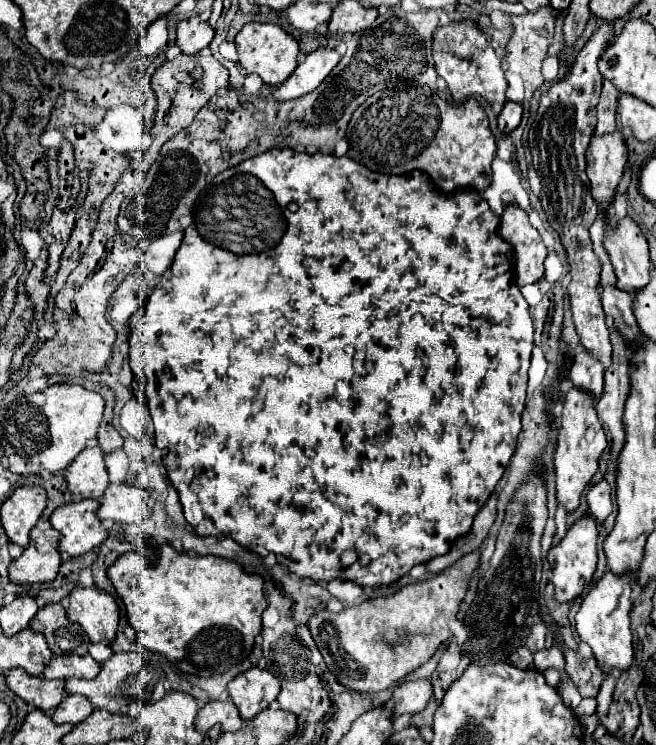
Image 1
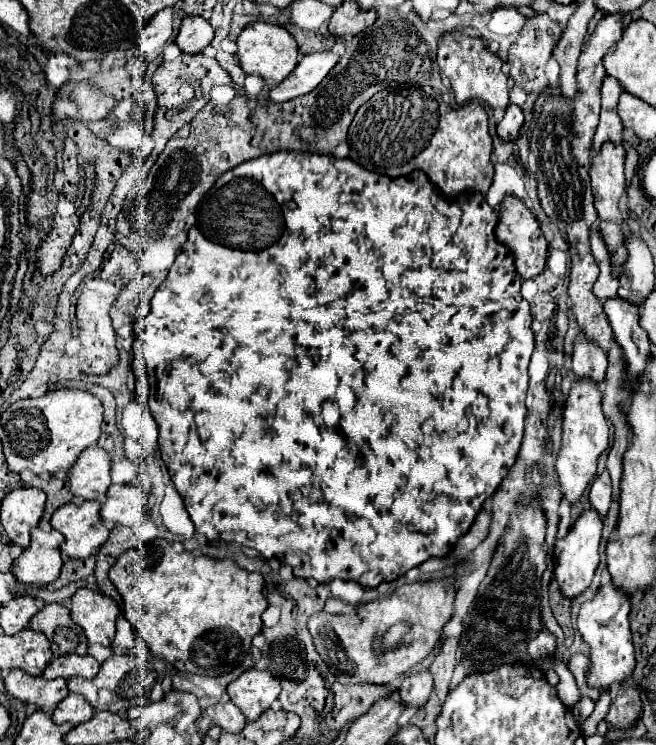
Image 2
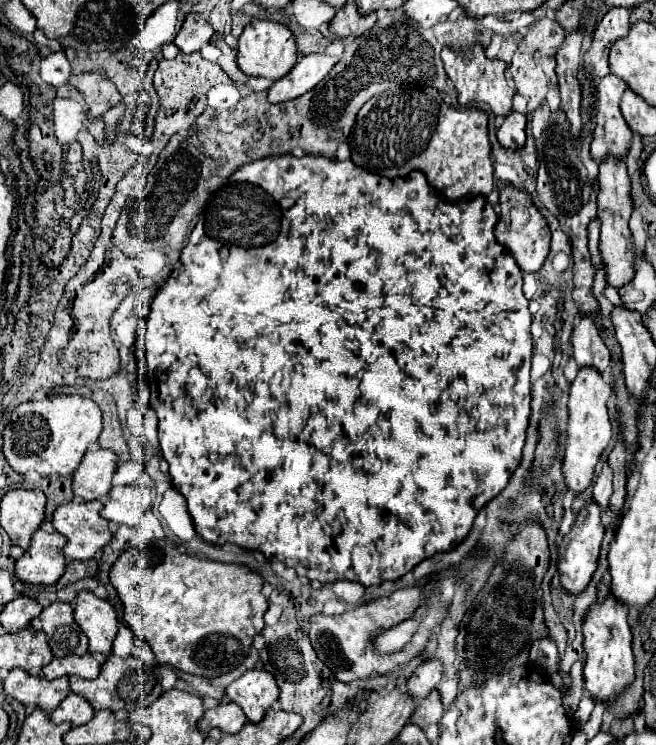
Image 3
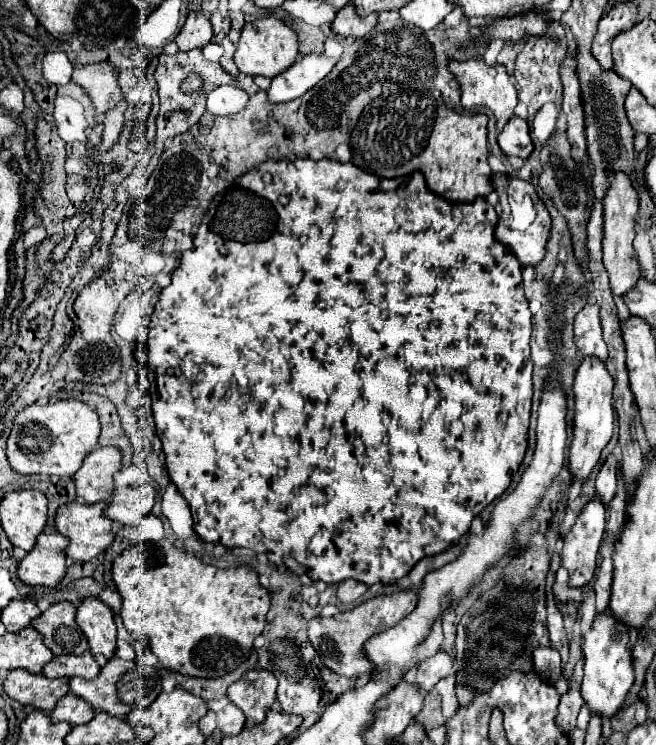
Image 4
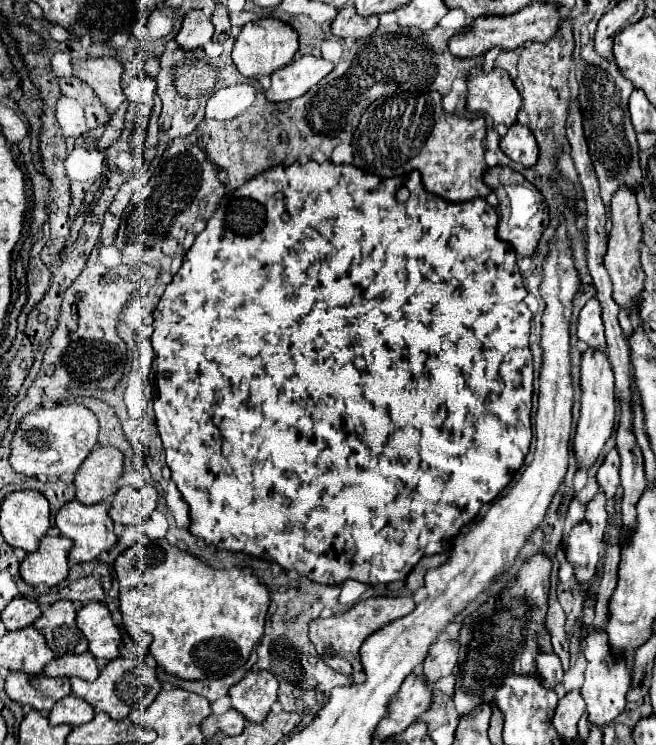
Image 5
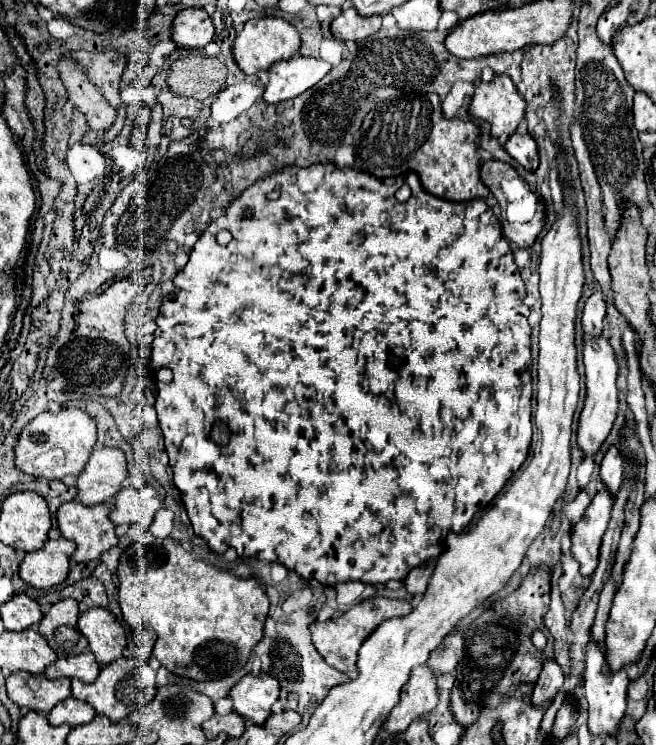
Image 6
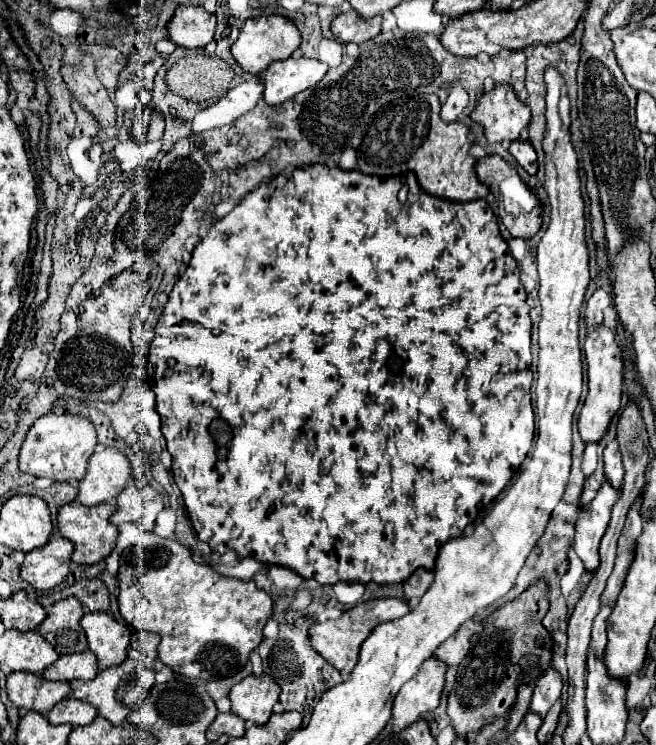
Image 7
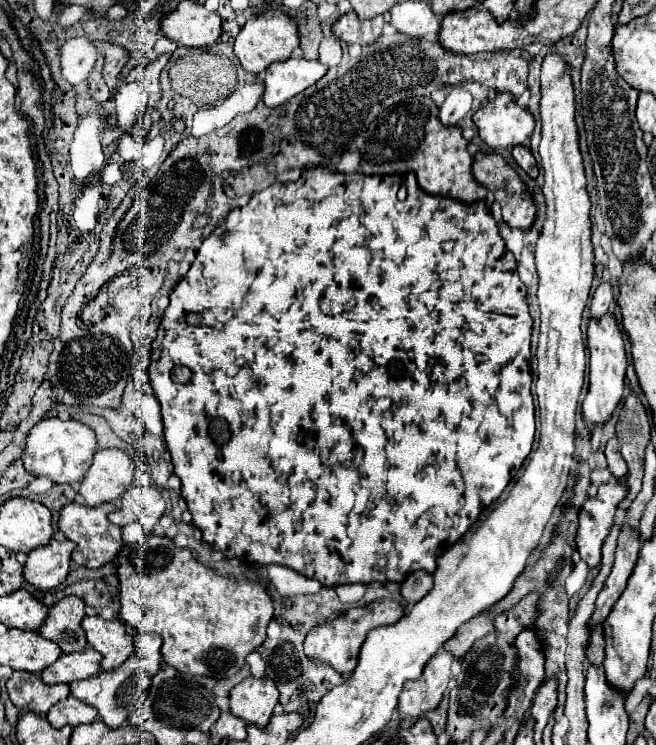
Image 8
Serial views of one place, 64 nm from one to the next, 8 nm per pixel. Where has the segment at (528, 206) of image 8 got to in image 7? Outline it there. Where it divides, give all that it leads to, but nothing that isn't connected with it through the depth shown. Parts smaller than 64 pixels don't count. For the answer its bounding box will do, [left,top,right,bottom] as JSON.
[500,206,542,240]

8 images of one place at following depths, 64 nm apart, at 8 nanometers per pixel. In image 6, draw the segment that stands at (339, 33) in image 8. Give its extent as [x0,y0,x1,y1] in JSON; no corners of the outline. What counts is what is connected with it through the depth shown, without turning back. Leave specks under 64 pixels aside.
[330,8,380,42]

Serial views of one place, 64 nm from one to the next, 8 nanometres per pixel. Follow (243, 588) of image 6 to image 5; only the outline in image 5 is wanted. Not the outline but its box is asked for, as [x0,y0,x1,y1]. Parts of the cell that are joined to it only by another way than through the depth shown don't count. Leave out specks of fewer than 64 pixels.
[114,540,270,680]

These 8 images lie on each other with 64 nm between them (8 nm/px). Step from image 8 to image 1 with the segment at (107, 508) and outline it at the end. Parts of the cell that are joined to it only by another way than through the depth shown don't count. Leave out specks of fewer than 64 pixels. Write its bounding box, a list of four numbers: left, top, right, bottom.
[50,498,108,556]

